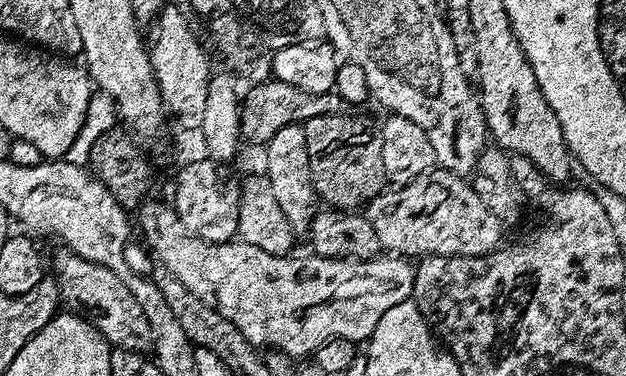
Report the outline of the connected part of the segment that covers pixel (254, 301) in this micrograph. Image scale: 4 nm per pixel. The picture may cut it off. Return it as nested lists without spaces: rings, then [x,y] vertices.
[[[143,201],[137,209],[138,226],[144,239],[143,243],[153,259],[167,271],[166,274],[181,282],[188,292],[198,297],[203,304],[214,309],[217,314],[222,316],[226,321],[231,323],[239,332],[241,332],[245,342],[254,348],[269,348],[279,351],[291,358],[299,358],[298,356],[313,355],[316,350],[330,339],[348,339],[357,344],[363,343],[372,337],[372,328],[378,324],[378,320],[390,308],[394,308],[396,304],[407,302],[411,299],[413,290],[413,276],[415,269],[413,265],[404,258],[398,256],[384,256],[388,258],[380,258],[381,256],[373,256],[369,259],[340,259],[340,258],[322,258],[316,255],[309,255],[308,258],[298,256],[292,258],[291,255],[274,255],[272,253],[263,252],[260,248],[255,248],[252,244],[246,244],[242,240],[236,242],[228,242],[232,240],[220,240],[224,242],[216,242],[210,244],[200,238],[192,238],[185,230],[183,219],[177,215],[173,207],[168,207],[160,202]]]

